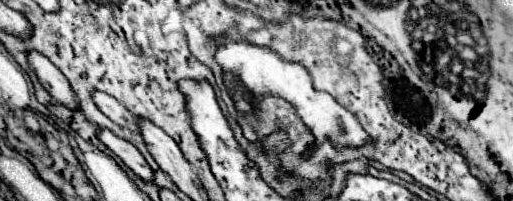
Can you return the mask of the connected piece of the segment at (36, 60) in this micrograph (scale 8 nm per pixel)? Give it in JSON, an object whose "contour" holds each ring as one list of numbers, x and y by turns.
{"contour":[[28,51,26,57,28,57,28,65,30,65,30,69,36,73,40,85,42,85,56,101,64,103,66,107,76,107,76,97,74,97,74,91,72,91,72,87,68,85,66,77,64,77,42,53]]}

